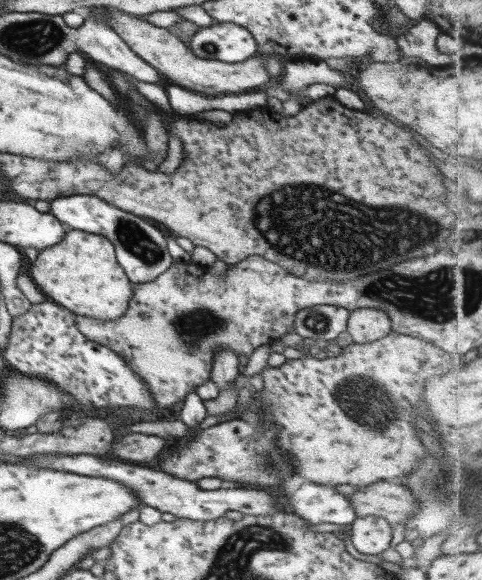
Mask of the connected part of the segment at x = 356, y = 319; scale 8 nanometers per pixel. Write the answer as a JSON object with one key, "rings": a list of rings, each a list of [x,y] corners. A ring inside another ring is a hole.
{"rings":[[[358,308],[350,312],[346,335],[357,344],[381,340],[391,332],[391,322],[386,312],[374,308]]]}

